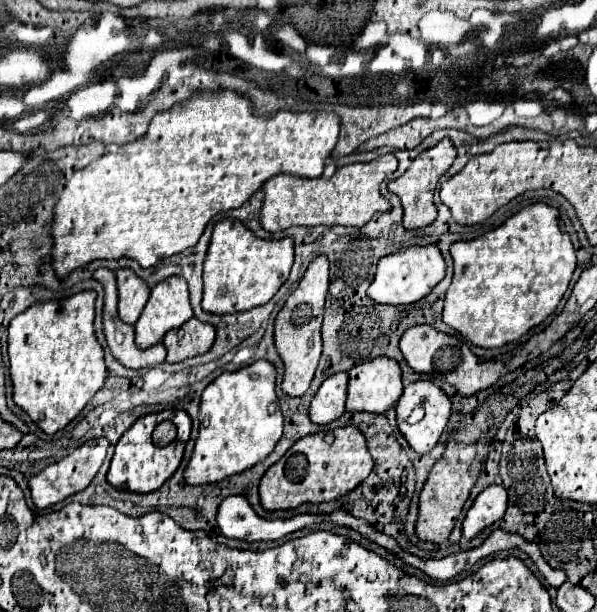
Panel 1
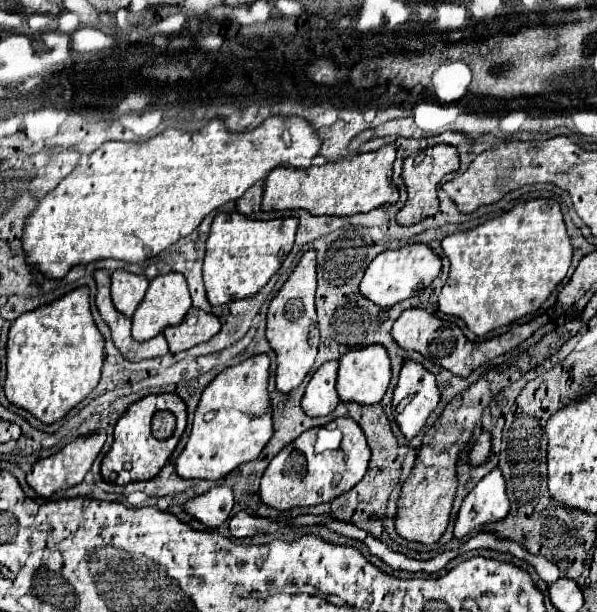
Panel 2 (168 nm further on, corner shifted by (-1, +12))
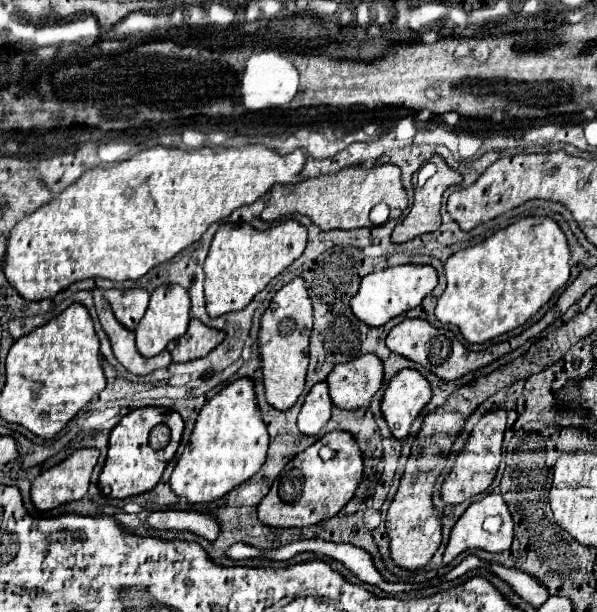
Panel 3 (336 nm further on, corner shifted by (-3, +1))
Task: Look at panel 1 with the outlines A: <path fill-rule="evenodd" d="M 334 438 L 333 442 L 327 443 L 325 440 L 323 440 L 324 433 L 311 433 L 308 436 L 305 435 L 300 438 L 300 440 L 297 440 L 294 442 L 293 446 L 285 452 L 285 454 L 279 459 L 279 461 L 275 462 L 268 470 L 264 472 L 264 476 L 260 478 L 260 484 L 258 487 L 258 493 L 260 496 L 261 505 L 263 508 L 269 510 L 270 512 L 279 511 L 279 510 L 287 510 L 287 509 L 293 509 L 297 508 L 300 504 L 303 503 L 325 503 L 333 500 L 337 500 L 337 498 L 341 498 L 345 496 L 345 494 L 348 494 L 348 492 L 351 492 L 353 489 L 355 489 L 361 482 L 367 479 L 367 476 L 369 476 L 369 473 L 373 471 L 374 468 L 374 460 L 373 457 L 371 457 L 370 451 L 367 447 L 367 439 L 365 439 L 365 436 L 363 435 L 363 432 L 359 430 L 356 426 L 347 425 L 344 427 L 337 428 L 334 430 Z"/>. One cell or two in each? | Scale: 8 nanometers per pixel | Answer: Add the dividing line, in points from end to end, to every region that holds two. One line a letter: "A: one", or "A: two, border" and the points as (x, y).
A: one

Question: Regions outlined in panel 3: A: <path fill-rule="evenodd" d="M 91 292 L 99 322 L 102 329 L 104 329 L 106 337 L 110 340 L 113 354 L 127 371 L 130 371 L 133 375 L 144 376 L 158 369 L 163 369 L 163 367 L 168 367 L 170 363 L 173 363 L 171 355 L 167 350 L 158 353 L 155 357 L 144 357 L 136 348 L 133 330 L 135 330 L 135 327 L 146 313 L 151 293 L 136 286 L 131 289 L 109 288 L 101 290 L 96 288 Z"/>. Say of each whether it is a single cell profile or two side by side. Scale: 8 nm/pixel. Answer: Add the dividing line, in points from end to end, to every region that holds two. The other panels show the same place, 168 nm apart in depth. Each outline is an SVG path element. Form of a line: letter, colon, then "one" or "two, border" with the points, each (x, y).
A: two, border (103, 290), (103, 297), (111, 308), (113, 315), (127, 328), (132, 330)

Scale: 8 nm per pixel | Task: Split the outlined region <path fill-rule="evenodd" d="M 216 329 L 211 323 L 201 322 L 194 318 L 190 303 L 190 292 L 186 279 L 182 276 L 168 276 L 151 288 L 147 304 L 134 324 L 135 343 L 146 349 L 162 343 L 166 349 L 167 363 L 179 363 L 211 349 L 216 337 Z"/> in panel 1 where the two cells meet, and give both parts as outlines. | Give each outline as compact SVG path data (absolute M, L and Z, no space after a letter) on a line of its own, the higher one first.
M168 276L151 288L147 304L134 324L135 343L139 348L146 349L162 343L163 336L169 330L185 324L194 317L190 303L190 292L186 279L182 276Z
M191 317L191 320L174 330L169 330L163 336L162 344L166 349L165 361L179 363L207 353L214 344L215 332L216 329L211 323Z

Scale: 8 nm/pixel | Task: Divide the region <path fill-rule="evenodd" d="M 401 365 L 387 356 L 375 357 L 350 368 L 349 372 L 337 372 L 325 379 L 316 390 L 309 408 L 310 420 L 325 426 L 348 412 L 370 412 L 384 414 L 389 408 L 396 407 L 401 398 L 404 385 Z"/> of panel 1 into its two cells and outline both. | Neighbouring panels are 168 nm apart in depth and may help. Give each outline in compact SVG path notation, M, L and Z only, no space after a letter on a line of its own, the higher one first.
M387 356L375 357L349 369L349 385L346 387L346 411L384 414L396 407L404 385L401 365Z
M337 372L325 379L316 390L309 408L310 420L325 426L346 413L346 387L349 385L349 373Z

